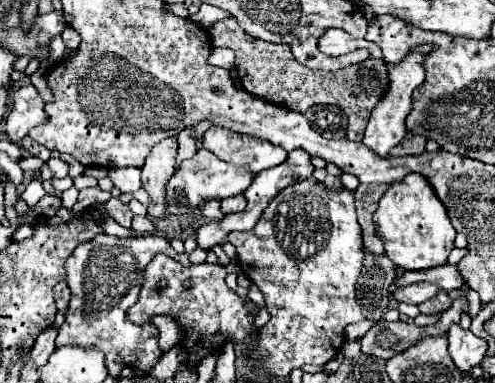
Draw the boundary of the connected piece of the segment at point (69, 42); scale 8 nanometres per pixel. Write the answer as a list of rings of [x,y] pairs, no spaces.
[[[65,28],[65,32],[61,34],[61,38],[63,38],[63,42],[65,42],[65,46],[67,48],[71,48],[71,50],[75,50],[75,48],[79,48],[79,44],[81,44],[81,36],[77,34],[77,32],[73,32],[73,28]]]

